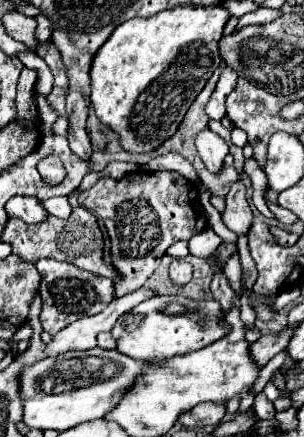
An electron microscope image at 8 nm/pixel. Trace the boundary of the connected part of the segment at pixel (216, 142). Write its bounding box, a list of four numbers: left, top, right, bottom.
[194,128,228,172]

